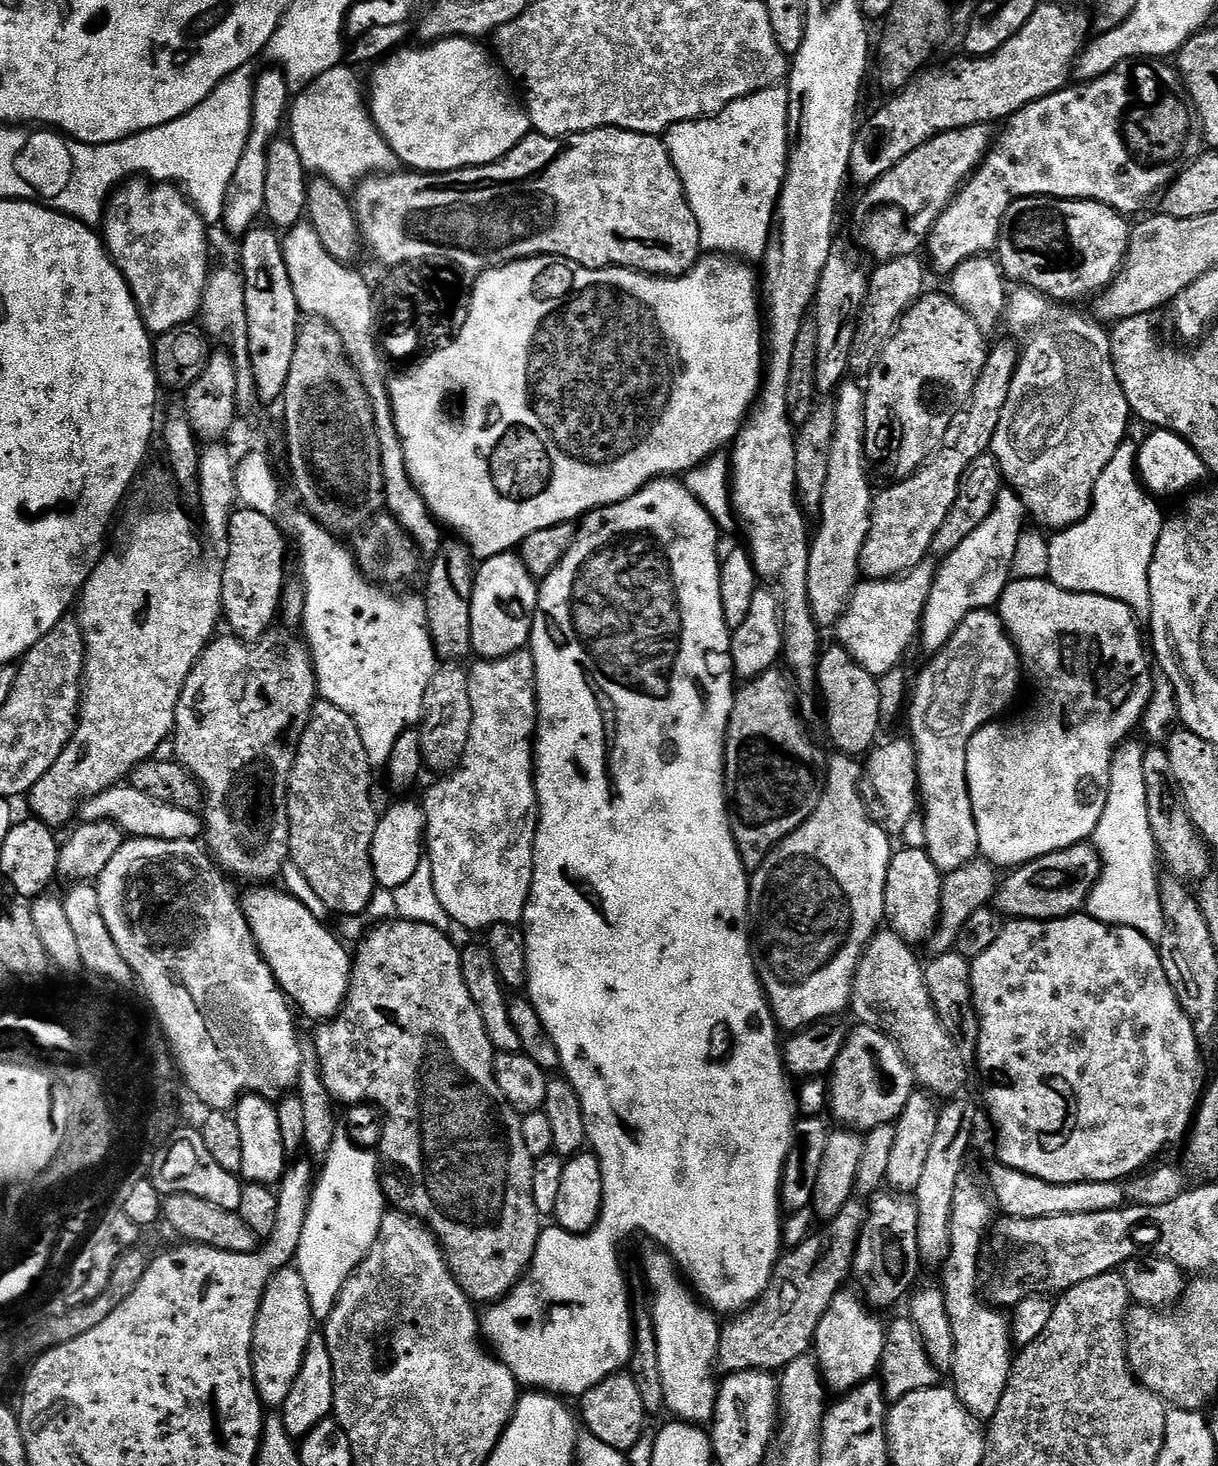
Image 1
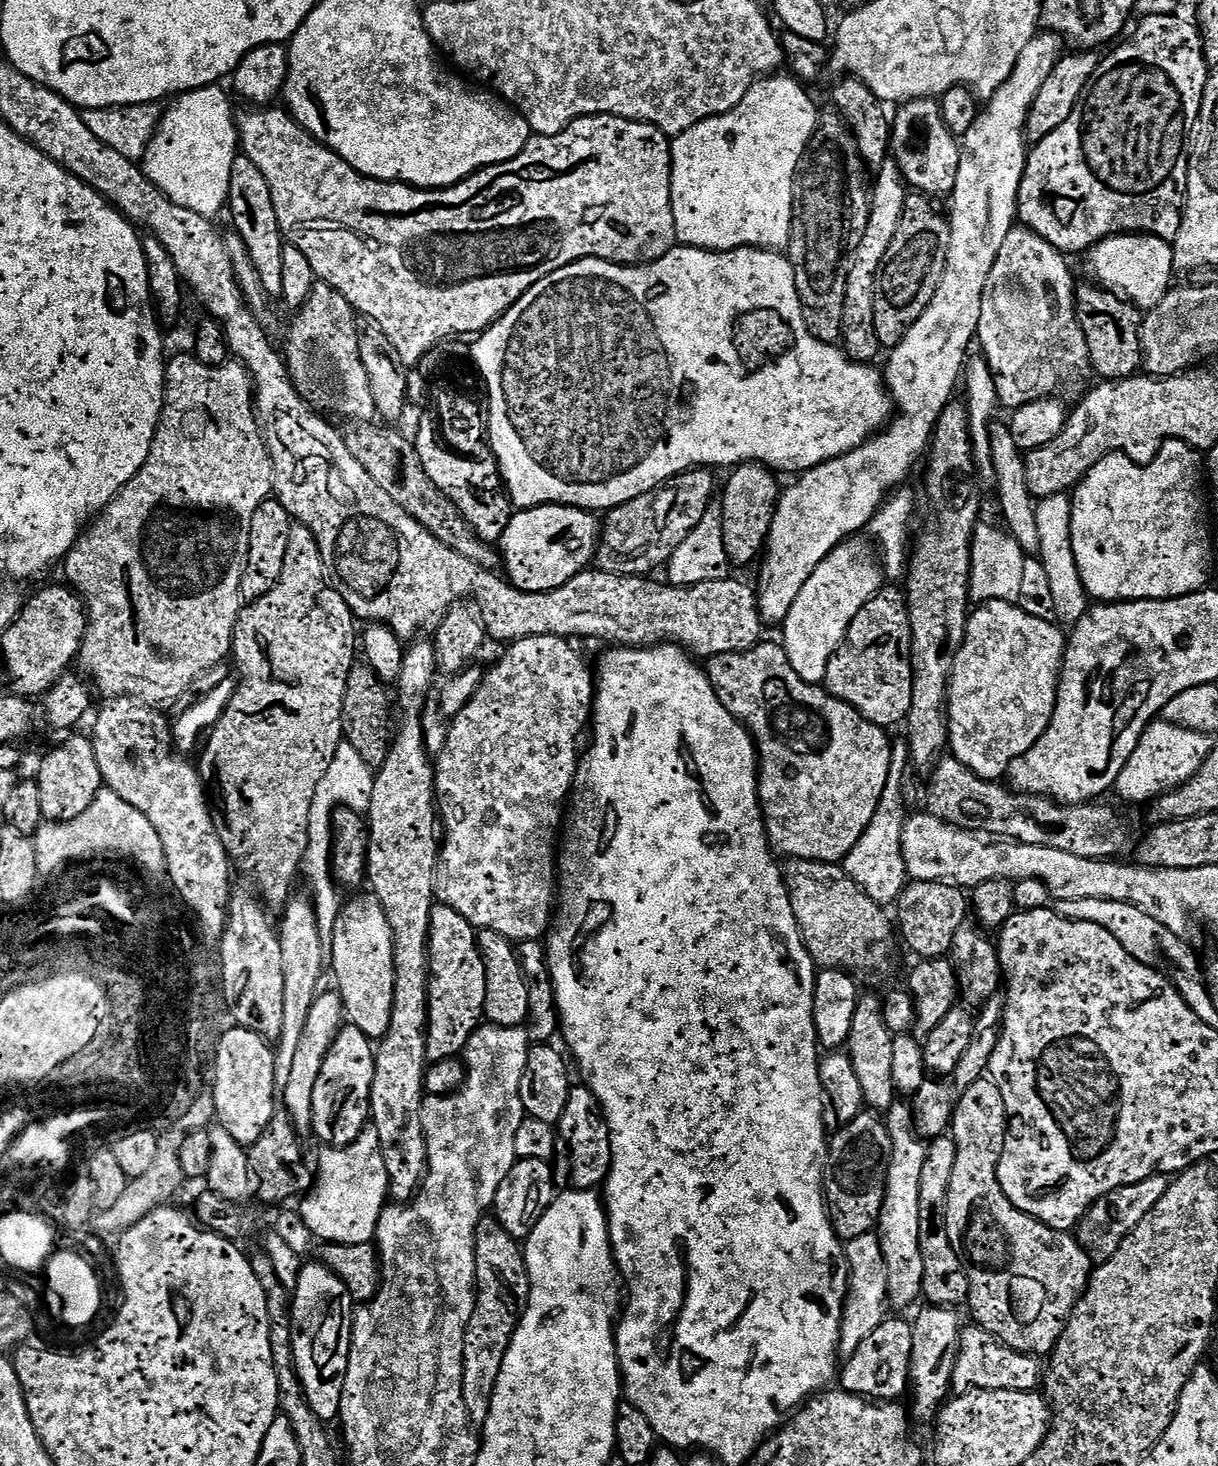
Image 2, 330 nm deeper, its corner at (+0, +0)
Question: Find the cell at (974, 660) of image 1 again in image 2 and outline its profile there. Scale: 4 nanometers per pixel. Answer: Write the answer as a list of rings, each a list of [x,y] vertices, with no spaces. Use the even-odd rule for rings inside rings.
[[[990,600],[981,603],[977,608],[980,609],[977,612],[975,609],[968,617],[968,629],[964,635],[962,650],[958,650],[958,658],[954,662],[954,670],[948,683],[948,706],[946,709],[948,714],[948,748],[951,755],[956,756],[958,762],[962,762],[962,766],[966,766],[971,772],[978,774],[978,778],[999,781],[1001,778],[1007,777],[1010,762],[1014,762],[1014,758],[1026,754],[1026,750],[1030,750],[1034,746],[1034,742],[1038,742],[1038,738],[1042,738],[1042,734],[1052,720],[1052,715],[1056,709],[1058,673],[1064,667],[1066,636],[1065,633],[1059,632],[1061,629],[1051,619],[1043,620],[1032,617],[1026,610],[1020,608],[1018,603],[1010,600]]]

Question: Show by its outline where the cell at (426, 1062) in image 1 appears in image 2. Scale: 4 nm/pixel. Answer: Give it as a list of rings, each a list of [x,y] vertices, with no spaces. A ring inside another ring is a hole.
[[[481,1219],[476,1231],[476,1309],[464,1335],[462,1370],[462,1402],[466,1402],[468,1418],[473,1425],[484,1425],[490,1414],[498,1374],[516,1332],[518,1318],[523,1316],[528,1304],[531,1289],[523,1247],[500,1225],[499,1220]]]

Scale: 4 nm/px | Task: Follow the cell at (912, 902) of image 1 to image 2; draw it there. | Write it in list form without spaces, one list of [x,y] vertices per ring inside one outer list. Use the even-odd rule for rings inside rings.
[[[912,880],[905,884],[904,893],[898,901],[900,908],[900,920],[898,916],[898,932],[904,935],[904,940],[917,952],[917,957],[926,960],[938,960],[947,957],[952,950],[954,934],[958,934],[958,926],[962,926],[970,916],[970,900],[966,895],[965,889],[956,887],[939,880],[938,882],[922,882],[921,880]]]

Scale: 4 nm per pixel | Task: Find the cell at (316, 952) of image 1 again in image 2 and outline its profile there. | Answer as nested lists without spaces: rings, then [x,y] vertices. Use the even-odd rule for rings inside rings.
[[[347,1023],[337,1034],[330,1050],[327,1052],[326,1061],[322,1064],[322,1073],[318,1074],[317,1085],[314,1086],[313,1099],[311,1102],[313,1135],[318,1136],[323,1145],[336,1148],[344,1148],[350,1142],[359,1138],[369,1120],[371,1108],[369,1096],[372,1093],[374,1076],[375,1047],[373,1041],[364,1035],[362,1030]]]

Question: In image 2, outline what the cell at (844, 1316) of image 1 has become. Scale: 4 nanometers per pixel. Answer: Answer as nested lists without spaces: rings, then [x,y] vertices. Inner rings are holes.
[[[897,1102],[886,1109],[888,1133],[892,1139],[892,1155],[888,1161],[886,1198],[882,1206],[878,1235],[882,1258],[886,1258],[888,1302],[893,1309],[908,1308],[922,1296],[922,1246],[918,1230],[918,1186],[922,1183],[922,1162],[926,1162],[928,1144],[916,1132],[912,1106]]]

